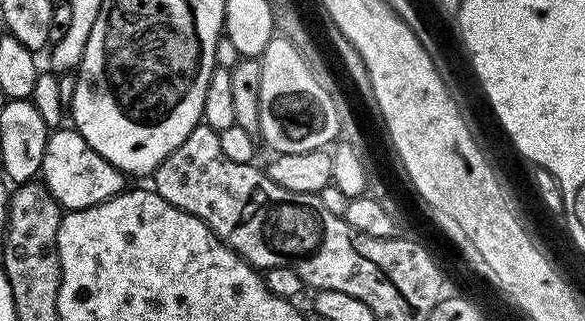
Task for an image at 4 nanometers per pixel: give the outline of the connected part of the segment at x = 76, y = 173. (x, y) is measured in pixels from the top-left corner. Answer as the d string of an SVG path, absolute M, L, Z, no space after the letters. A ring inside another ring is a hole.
M60 126L48 135L41 182L64 210L76 212L111 200L124 191L123 180L125 173L101 158L101 154L97 154L97 150L93 150L93 146L89 146L74 127Z

